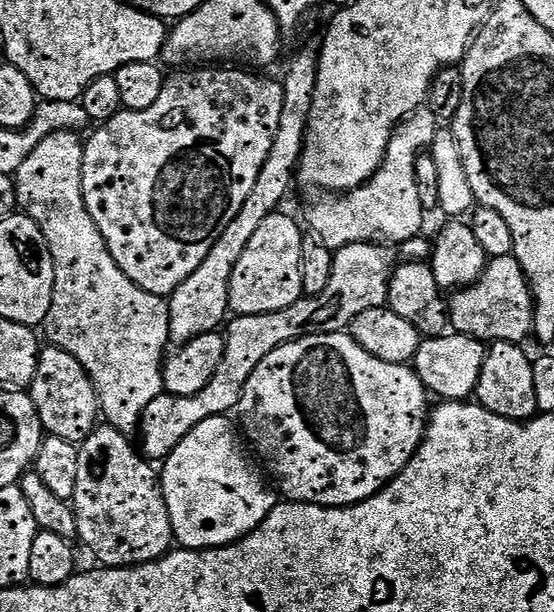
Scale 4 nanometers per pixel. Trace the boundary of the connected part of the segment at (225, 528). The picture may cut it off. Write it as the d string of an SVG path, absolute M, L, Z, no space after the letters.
M227 415L211 416L210 418L206 418L204 421L202 421L201 424L199 424L198 426L194 426L193 428L187 429L187 431L185 431L184 435L181 436L180 439L176 441L172 451L167 453L165 460L168 460L168 461L166 461L164 464L164 472L163 472L163 468L162 468L162 471L159 473L160 488L161 488L161 490L164 491L164 501L166 502L166 510L170 514L170 522L172 523L172 534L173 534L174 540L175 540L175 543L177 545L179 545L179 547L181 549L184 549L184 550L203 550L205 548L225 548L225 546L227 546L228 544L235 544L237 540L242 539L243 536L247 536L249 532L252 532L256 528L258 528L260 526L260 523L263 522L264 519L266 519L267 516L270 514L270 510L274 506L274 499L272 500L271 494L268 493L266 489L264 489L263 482L260 481L259 478L256 477L254 473L252 473L252 468L250 465L248 465L248 460L246 457L244 457L244 452L242 449L240 449L239 442L236 441L237 429L234 427L234 424L233 424L234 429L232 429L232 424L230 421L228 421L228 419L229 419L229 417Z

